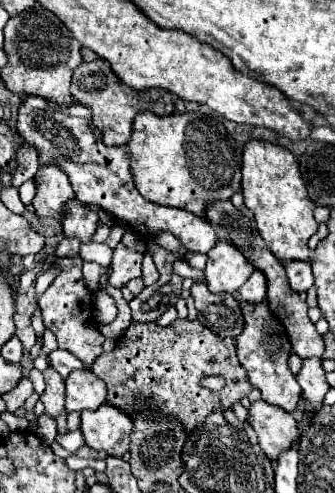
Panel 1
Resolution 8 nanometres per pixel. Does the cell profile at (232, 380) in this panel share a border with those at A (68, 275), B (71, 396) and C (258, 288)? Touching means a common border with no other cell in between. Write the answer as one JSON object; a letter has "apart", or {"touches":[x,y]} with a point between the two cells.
{"A":{"touches":[96,359]},"B":{"touches":[102,380]},"C":"apart"}

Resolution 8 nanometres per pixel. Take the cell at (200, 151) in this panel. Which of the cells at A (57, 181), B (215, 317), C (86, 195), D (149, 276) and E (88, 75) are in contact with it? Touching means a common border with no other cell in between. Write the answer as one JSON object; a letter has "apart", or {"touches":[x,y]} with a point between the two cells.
{"A":"apart","B":"apart","C":{"touches":[149,200]},"D":"apart","E":{"touches":[141,112]}}

